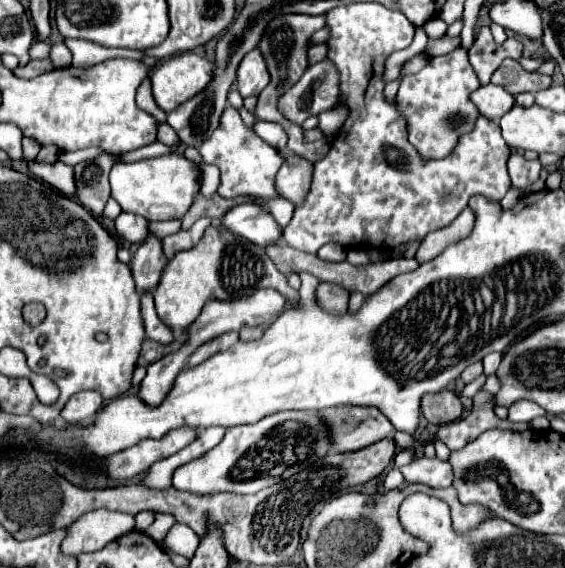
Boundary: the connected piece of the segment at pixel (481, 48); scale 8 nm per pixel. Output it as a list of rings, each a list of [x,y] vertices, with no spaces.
[[[481,28],[477,32],[477,38],[473,42],[473,46],[469,48],[469,62],[475,68],[481,84],[489,84],[489,78],[493,76],[493,72],[501,66],[501,62],[505,58],[515,58],[521,60],[521,42],[503,42],[497,44],[491,36],[489,28]]]

